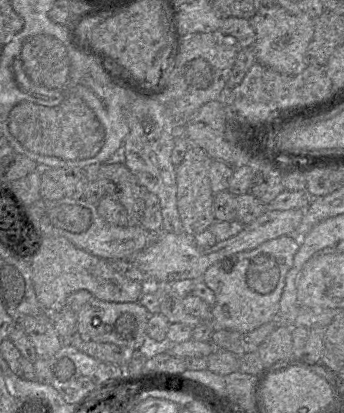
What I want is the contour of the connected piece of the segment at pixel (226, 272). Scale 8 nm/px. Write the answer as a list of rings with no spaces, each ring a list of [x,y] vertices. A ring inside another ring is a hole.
[[[294,235],[282,236],[260,246],[238,253],[212,265],[202,277],[215,294],[211,320],[224,331],[246,334],[278,319],[280,300],[288,272],[300,247]]]

